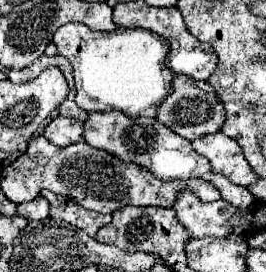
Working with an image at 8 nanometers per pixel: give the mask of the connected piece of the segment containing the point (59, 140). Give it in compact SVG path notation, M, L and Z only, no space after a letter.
M61 115L55 117L43 131L43 137L47 137L59 147L81 141L81 135L83 135L83 123L71 117L61 117Z

